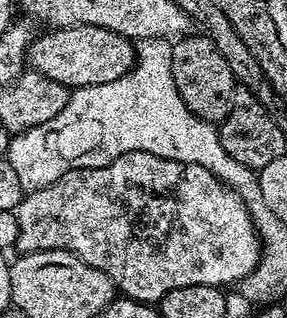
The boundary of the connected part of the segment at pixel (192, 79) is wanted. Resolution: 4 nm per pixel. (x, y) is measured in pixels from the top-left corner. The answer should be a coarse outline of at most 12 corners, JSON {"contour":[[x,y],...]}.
{"contour":[[207,33],[172,43],[171,76],[190,112],[220,124],[235,81]]}

